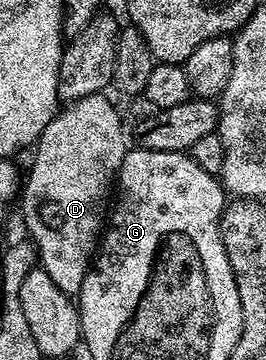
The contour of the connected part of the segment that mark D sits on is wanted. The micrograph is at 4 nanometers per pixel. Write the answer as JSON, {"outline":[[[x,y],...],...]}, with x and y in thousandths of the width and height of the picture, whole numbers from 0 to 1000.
{"outline":[[[398,258],[338,261],[286,283],[256,283],[211,314],[207,331],[177,347],[169,367],[154,367],[147,392],[124,408],[132,425],[132,453],[117,461],[117,475],[98,475],[94,503],[79,517],[79,553],[86,550],[86,617],[102,625],[109,661],[128,675],[143,706],[143,736],[169,756],[184,756],[184,772],[248,817],[293,819],[305,789],[320,778],[331,750],[342,744],[346,725],[365,703],[365,686],[380,669],[380,642],[395,628],[395,586],[406,581],[410,561],[398,561],[402,536],[421,536],[425,508],[436,503],[447,469],[462,453],[462,436],[481,422],[485,397],[462,386],[462,339],[447,331],[447,306],[402,275]]]}

